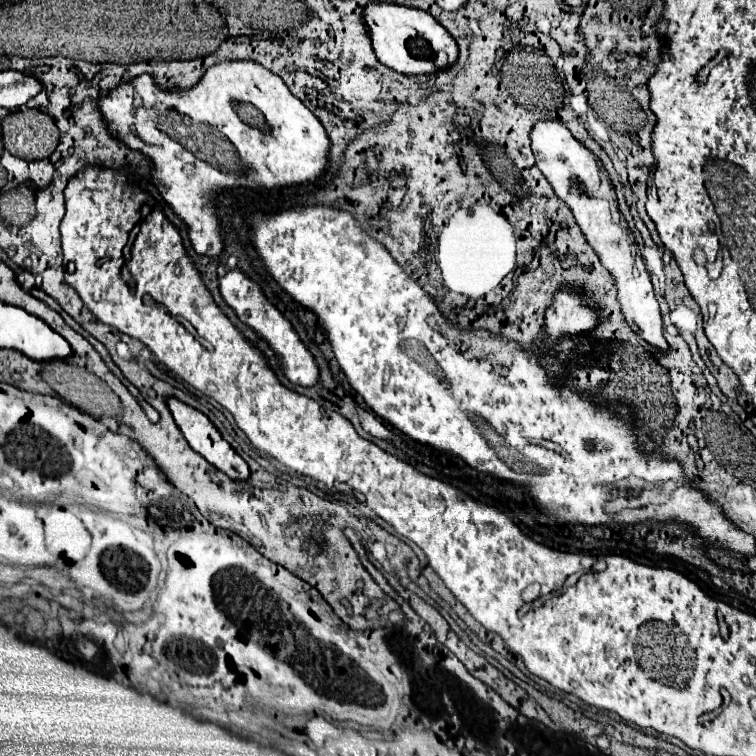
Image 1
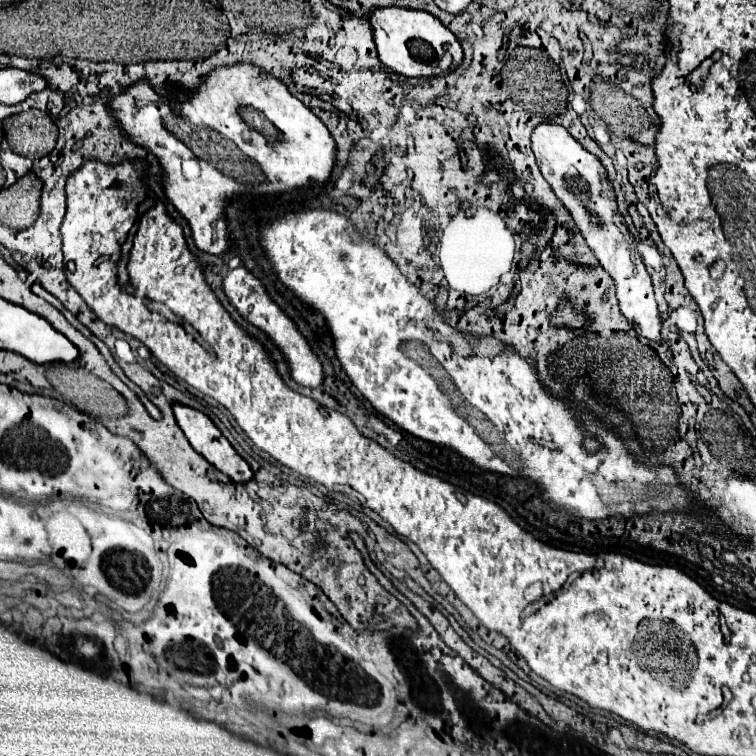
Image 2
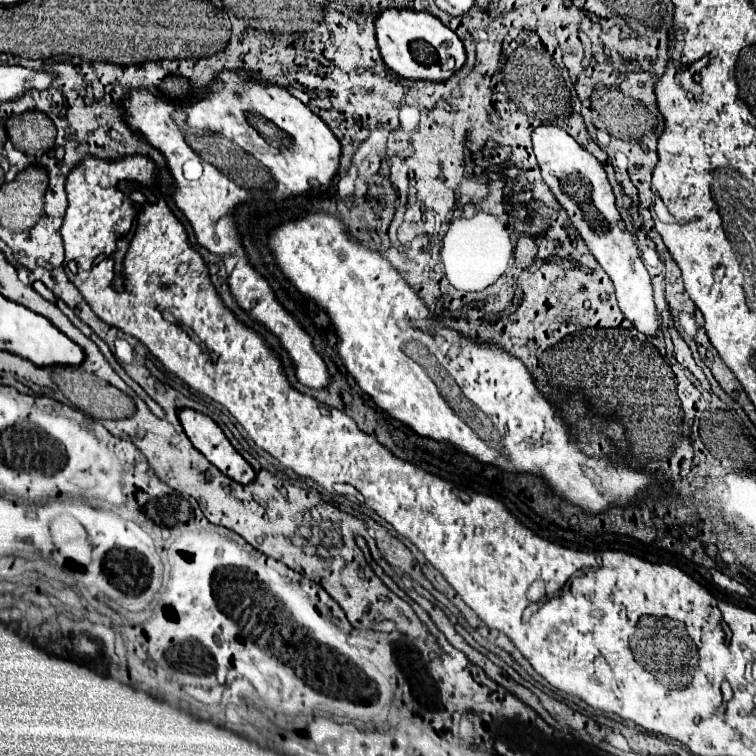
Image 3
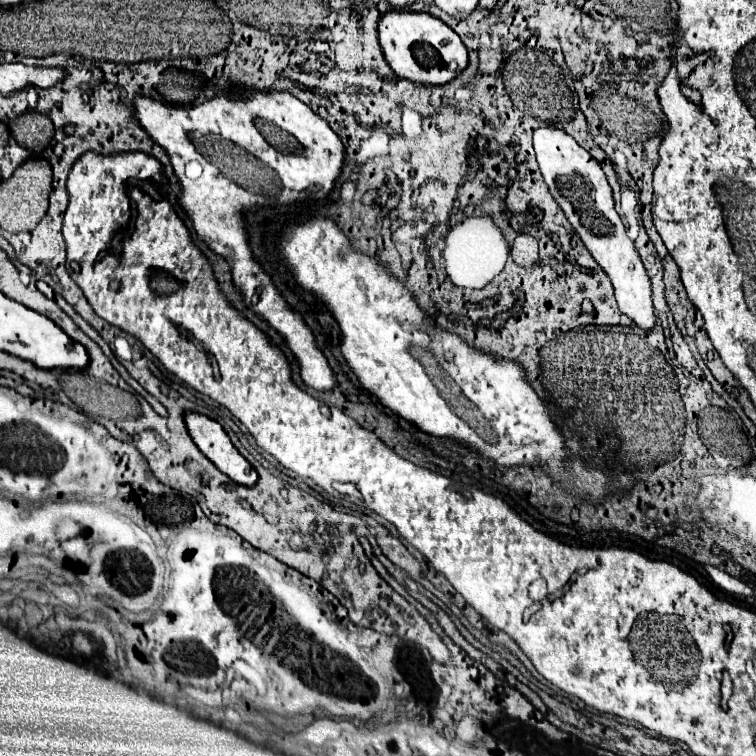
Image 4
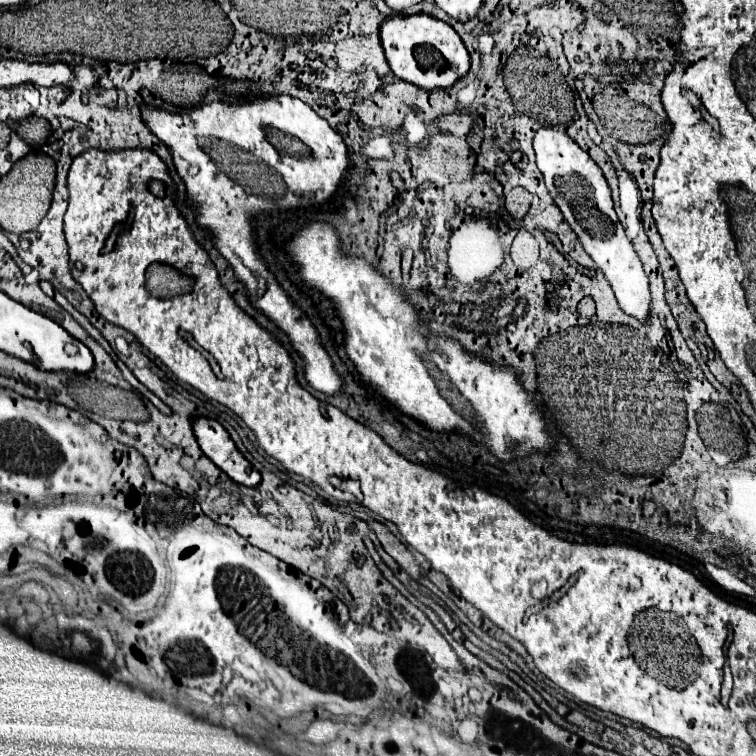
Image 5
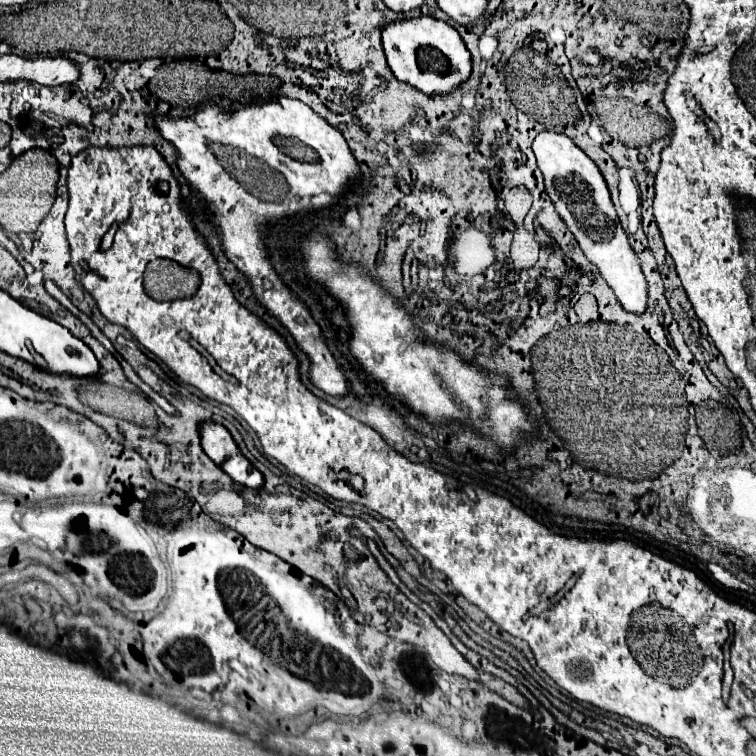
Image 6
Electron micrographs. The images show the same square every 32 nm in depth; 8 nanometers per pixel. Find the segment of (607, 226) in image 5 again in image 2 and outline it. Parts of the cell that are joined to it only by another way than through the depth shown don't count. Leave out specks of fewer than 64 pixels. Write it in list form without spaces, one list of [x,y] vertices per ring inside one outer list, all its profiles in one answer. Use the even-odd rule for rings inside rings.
[[[542,122],[534,128],[532,152],[536,156],[542,176],[552,186],[560,202],[570,210],[576,226],[580,228],[586,244],[592,248],[602,268],[612,276],[622,314],[640,336],[660,344],[662,318],[658,312],[658,304],[654,300],[650,274],[646,272],[634,236],[630,234],[622,214],[618,212],[616,194],[602,162],[594,154],[590,154],[584,146],[580,146],[564,126],[554,122]]]

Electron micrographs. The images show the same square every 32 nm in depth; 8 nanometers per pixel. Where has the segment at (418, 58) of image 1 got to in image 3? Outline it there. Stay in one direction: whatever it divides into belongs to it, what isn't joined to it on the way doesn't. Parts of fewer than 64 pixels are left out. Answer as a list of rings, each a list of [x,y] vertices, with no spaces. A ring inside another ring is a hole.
[[[386,8],[378,12],[374,26],[376,26],[378,50],[384,64],[402,78],[410,80],[422,78],[430,82],[440,82],[450,78],[454,70],[460,70],[464,66],[466,52],[460,38],[430,12]]]

